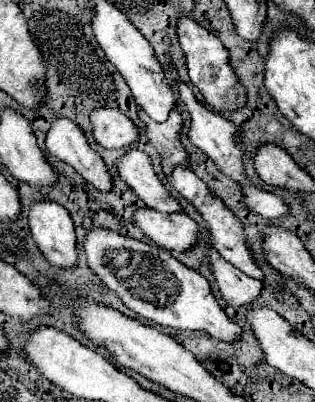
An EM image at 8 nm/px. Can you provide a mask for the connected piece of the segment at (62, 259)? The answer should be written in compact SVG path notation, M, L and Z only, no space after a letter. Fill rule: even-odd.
M40 199L30 203L30 231L44 253L56 267L76 265L76 235L68 209L56 201Z

